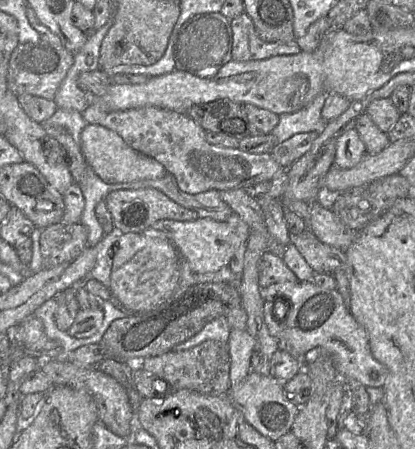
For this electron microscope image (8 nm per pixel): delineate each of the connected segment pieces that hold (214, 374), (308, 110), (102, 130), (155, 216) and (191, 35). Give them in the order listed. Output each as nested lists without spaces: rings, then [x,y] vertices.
[[[206,340],[182,351],[171,350],[160,356],[147,357],[139,362],[146,372],[170,383],[174,390],[188,389],[200,394],[217,396],[227,394],[230,387],[230,354],[227,343]]]
[[[321,92],[306,107],[293,113],[279,115],[279,122],[271,135],[278,143],[282,143],[299,133],[312,131],[321,133],[327,123],[321,117],[326,96],[326,92]]]
[[[97,124],[85,126],[80,137],[80,149],[87,165],[107,183],[156,180],[167,174],[157,160],[134,150],[116,132]]]
[[[155,188],[119,189],[110,192],[104,200],[112,216],[114,228],[120,233],[142,232],[163,219],[192,221],[199,217],[194,210],[177,204]]]
[[[221,12],[198,14],[188,19],[180,28],[174,43],[175,69],[200,78],[213,77],[232,59],[233,34],[231,20]]]

